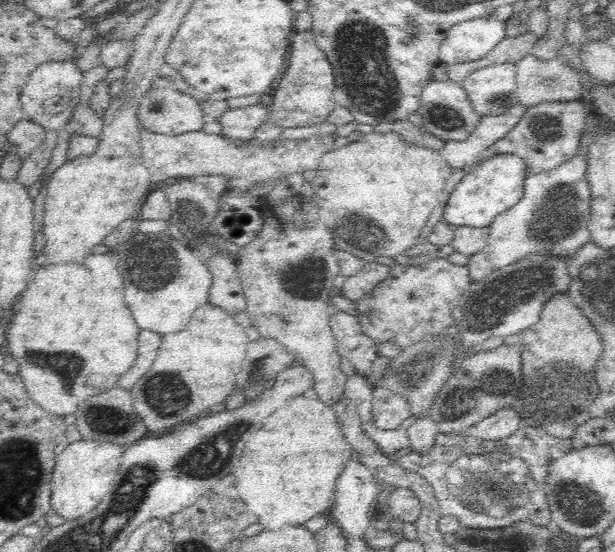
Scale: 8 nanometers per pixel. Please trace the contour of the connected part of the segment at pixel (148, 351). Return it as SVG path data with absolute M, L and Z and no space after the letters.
M143 329L139 333L139 357L137 357L133 369L122 375L123 379L119 379L118 385L131 391L135 387L135 383L151 369L159 345L161 345L161 335Z

